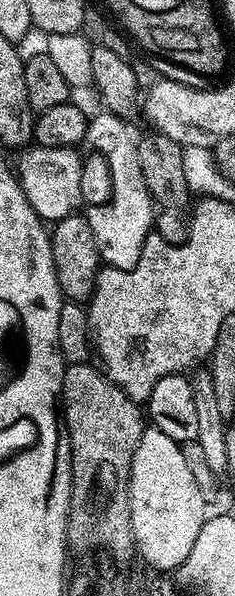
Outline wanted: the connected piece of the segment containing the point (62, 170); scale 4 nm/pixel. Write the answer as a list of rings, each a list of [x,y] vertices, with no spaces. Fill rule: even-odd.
[[[30,145],[21,152],[16,166],[16,178],[22,187],[28,205],[47,224],[75,214],[84,203],[84,166],[82,159],[71,147],[40,147]]]

